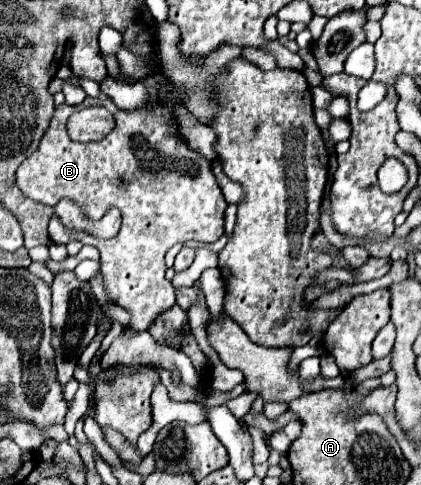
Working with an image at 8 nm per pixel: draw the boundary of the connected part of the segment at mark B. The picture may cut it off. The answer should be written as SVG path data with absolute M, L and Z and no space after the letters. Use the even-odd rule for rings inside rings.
M164 84L157 85L154 90L156 98L152 103L140 110L134 110L134 112L120 110L114 104L114 100L110 96L106 96L102 90L96 98L86 96L86 100L78 106L60 104L54 110L50 128L42 136L40 146L36 148L36 152L30 158L26 158L20 164L20 168L16 172L18 188L24 192L24 196L32 198L34 202L40 202L46 206L56 206L62 198L68 198L68 200L76 202L82 208L84 216L90 220L102 218L110 208L118 208L122 212L122 228L120 228L118 236L114 236L112 240L100 240L100 238L94 238L86 232L68 230L56 218L50 220L48 234L50 234L50 240L56 244L68 244L72 240L78 240L82 244L90 244L100 250L100 274L104 278L106 296L110 302L114 302L130 312L128 326L136 328L136 330L146 330L158 314L166 312L176 302L174 300L174 286L164 276L166 274L164 254L174 244L178 244L178 242L182 244L186 240L216 242L224 234L224 212L228 208L228 202L224 200L224 194L222 194L222 190L216 182L216 176L212 172L212 162L206 160L202 154L188 148L188 144L178 136L175 114L162 104L162 100L171 90L178 105L183 106L184 93L175 84L172 88L166 87ZM86 106L104 106L110 112L116 112L114 130L100 142L82 144L82 142L70 140L70 136L66 134L66 118L72 112L82 110Z

